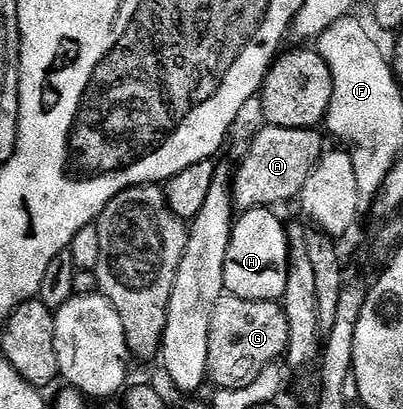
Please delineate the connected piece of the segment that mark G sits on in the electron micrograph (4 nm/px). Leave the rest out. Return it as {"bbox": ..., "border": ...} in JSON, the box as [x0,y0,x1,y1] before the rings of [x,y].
{"bbox":[207,293,289,389],"border":[[[224,293],[217,301],[213,321],[209,325],[209,361],[207,374],[210,382],[219,389],[241,389],[257,377],[266,367],[278,364],[287,354],[289,341],[289,321],[282,306],[269,299],[242,299],[236,295]]]}

